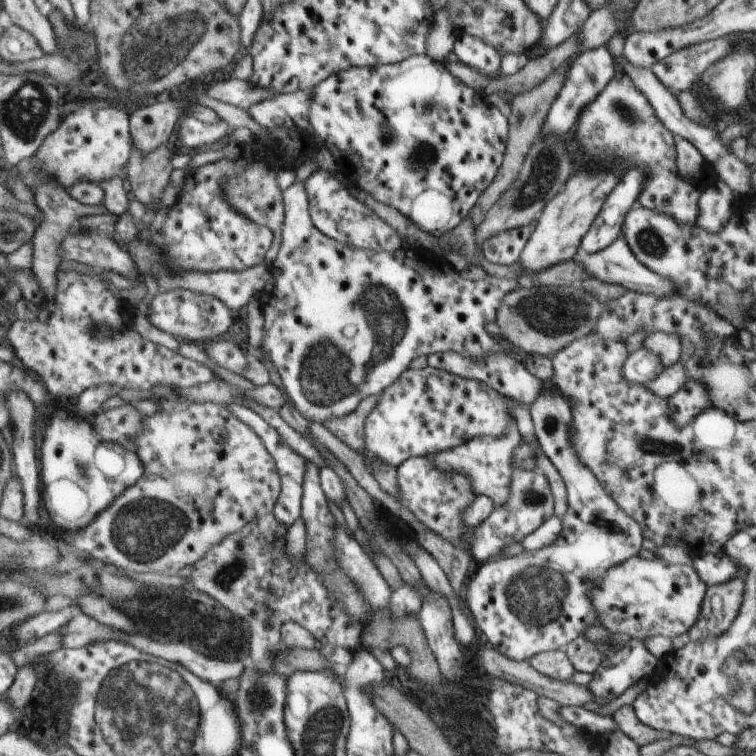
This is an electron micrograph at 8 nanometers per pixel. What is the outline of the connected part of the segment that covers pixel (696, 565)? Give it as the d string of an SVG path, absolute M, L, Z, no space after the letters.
M723 551L715 554L698 554L692 560L691 566L700 579L710 585L724 583L731 577L735 577L738 567L736 562Z

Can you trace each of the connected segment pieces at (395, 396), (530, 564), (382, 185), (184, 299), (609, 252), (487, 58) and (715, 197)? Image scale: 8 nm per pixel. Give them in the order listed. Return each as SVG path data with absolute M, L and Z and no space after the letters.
M426 366L407 369L395 383L385 387L375 408L364 420L364 448L369 454L392 467L398 467L407 457L425 457L437 451L453 448L473 437L499 436L511 420L508 406L515 403L480 382L466 379L441 369Z
M551 381L544 382L544 392L528 406L528 411L532 420L533 432L536 438L536 442L541 450L541 452L551 461L551 464L557 469L557 472L561 475L562 481L564 482L566 488L566 497L568 502L568 507L566 513L560 518L561 527L560 538L555 539L547 548L539 549L536 551L523 551L520 555L505 556L501 554L495 559L490 559L485 561L483 564L478 564L478 568L475 571L473 578L468 579L463 590L464 601L466 602L469 612L473 615L474 625L477 630L487 638L487 642L493 646L493 649L499 651L503 656L516 661L527 661L532 656L540 654L540 652L552 651L555 649L563 649L566 643L571 642L574 638L579 635L583 635L584 631L589 627L597 624L599 622L599 614L597 614L595 608L591 601L592 588L596 587L599 578L603 576L604 572L609 568L612 568L616 564L623 563L624 560L631 558L637 554L642 553L641 540L643 540L643 530L640 525L636 523L628 514L626 514L620 505L616 503L604 491L603 485L596 479L596 476L587 468L581 461L580 457L576 455L576 449L573 448L572 440L570 437L570 427L572 426L573 417L572 411L567 404L566 400L559 394L552 390L553 384Z
M425 53L398 63L351 67L328 76L310 90L308 124L331 151L346 184L359 188L377 202L406 216L423 232L436 238L455 228L475 206L503 166L507 150L507 120L495 108L477 100L468 85L457 80L444 65Z
M189 289L173 290L167 294L163 294L163 290L160 290L151 300L146 316L159 330L165 330L179 341L194 343L201 340L220 339L221 334L227 334L231 326L231 312L219 298Z
M621 232L619 236L615 237L615 240L610 242L603 250L591 254L586 253L583 260L577 262L577 264L582 266L586 276L596 278L598 281L610 285L622 286L626 288L627 291L652 294L655 296L678 294L672 281L651 272L651 270L645 268L645 265L642 265L640 261L633 256Z
M458 34L453 43L452 58L478 70L484 75L497 75L500 70L500 53L491 45L486 45L481 39L469 34Z
M720 178L715 186L701 194L695 225L709 232L717 232L730 217L733 200L731 189Z

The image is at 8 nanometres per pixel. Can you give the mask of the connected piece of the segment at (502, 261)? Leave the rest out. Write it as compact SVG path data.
M528 224L491 235L482 240L480 251L489 262L498 265L513 264L519 259L531 232L533 225Z

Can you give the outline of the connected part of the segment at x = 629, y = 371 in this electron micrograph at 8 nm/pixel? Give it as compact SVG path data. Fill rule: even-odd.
M641 348L629 353L621 372L629 382L643 385L644 382L653 380L662 370L662 362L658 356Z

